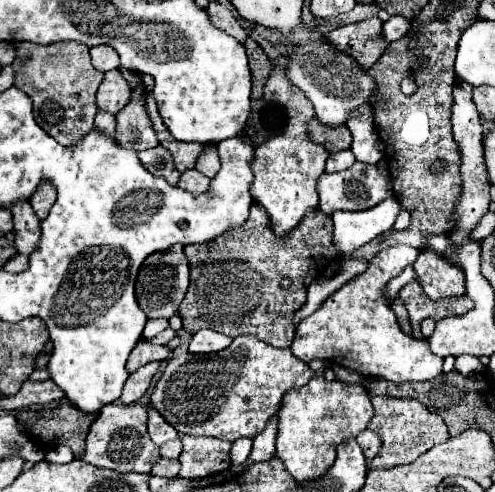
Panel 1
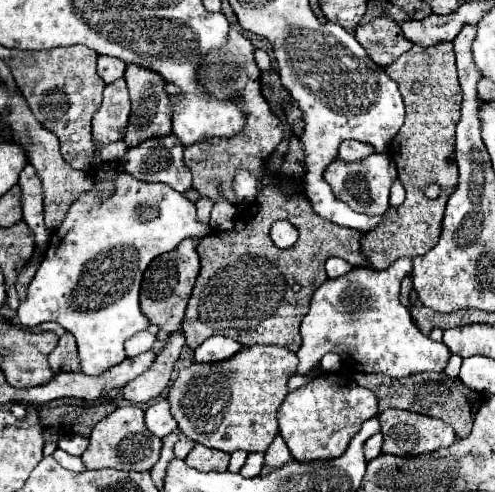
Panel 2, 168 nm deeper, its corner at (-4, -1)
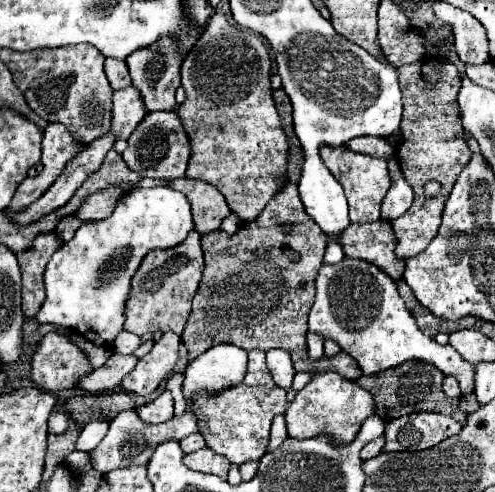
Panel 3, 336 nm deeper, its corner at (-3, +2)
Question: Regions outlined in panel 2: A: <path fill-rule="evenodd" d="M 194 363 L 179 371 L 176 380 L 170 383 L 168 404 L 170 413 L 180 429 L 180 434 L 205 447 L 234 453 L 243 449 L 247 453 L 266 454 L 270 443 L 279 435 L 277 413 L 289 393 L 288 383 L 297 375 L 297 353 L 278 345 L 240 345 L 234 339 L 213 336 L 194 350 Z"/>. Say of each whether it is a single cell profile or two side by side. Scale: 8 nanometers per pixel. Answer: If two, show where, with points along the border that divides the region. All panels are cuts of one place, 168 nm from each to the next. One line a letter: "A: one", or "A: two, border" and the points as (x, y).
A: two, border (242, 345), (236, 353), (219, 361), (194, 362)

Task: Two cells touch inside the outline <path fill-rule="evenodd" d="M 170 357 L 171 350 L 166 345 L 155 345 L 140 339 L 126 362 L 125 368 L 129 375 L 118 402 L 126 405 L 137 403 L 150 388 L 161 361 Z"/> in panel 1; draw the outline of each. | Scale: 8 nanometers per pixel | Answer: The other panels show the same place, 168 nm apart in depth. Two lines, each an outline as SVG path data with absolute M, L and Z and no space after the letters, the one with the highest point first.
M140 339L126 362L125 368L129 374L146 366L149 362L170 359L171 350L166 345L155 345L146 339Z
M161 361L149 362L146 366L129 374L118 402L126 405L137 403L146 394L148 388L150 388L150 383L158 372L160 363Z

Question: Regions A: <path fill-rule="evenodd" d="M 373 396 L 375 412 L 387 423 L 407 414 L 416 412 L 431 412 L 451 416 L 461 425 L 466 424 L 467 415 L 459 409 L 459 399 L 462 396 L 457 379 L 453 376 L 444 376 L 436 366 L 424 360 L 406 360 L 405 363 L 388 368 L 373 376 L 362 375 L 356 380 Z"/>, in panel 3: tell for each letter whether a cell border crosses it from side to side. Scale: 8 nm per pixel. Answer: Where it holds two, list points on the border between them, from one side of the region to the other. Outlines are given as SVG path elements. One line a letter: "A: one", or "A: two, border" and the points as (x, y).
A: two, border (444, 376), (441, 384), (442, 391), (449, 397), (459, 398)

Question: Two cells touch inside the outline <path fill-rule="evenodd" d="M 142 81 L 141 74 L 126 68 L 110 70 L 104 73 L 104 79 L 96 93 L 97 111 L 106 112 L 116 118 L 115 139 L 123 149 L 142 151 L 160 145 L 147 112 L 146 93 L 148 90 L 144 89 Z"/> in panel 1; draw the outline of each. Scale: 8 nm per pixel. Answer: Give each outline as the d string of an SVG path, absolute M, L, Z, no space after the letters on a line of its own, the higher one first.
M119 68L132 89L130 101L117 114L115 139L123 149L149 150L160 145L147 112L147 89L142 86L142 76L126 68Z
M120 69L105 72L104 79L96 93L97 111L103 111L116 117L130 101L130 95L132 95L132 89L122 76Z

